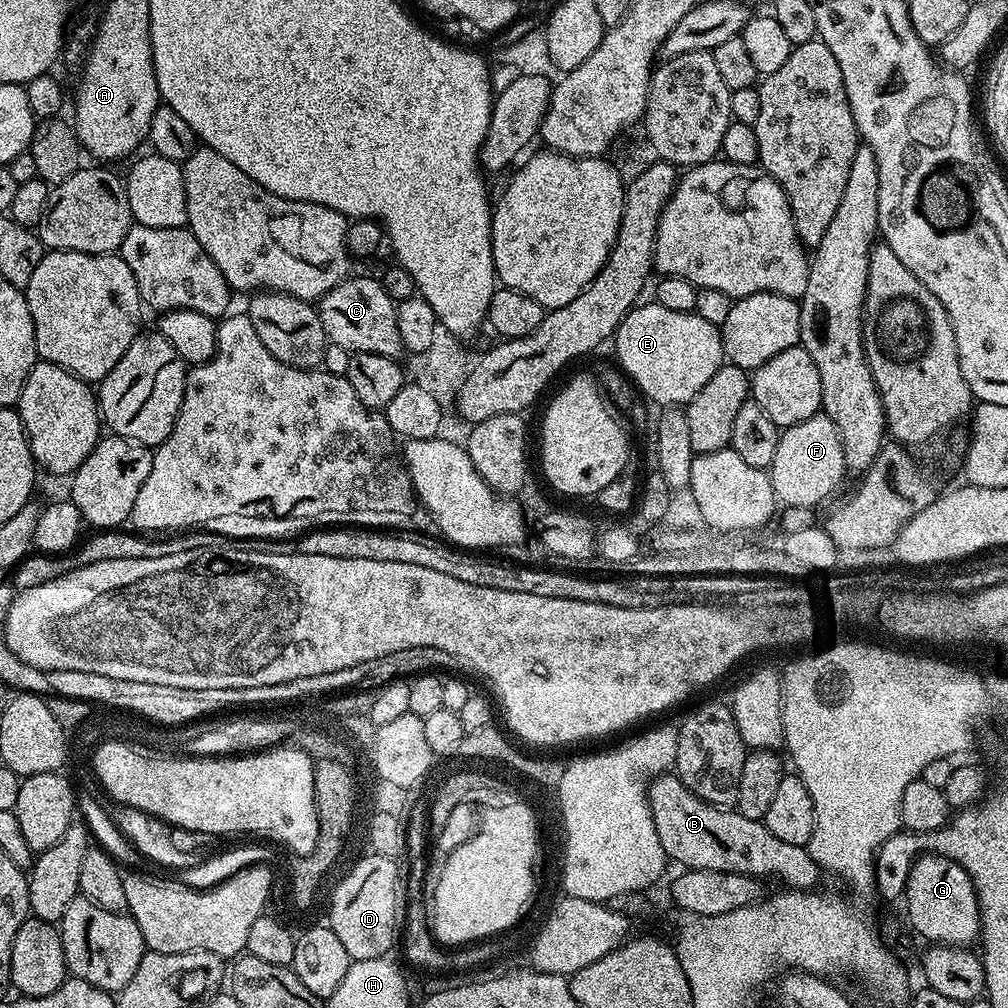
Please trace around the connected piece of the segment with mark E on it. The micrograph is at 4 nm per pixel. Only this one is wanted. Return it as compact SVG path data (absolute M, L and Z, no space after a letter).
M655 302L644 303L637 303L616 327L615 363L651 403L653 400L659 406L687 406L725 363L719 327L696 312L666 310L666 306Z

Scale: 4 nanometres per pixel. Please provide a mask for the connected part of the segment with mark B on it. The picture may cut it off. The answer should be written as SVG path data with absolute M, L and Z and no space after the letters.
M661 774L651 781L646 788L648 805L654 818L654 830L658 834L658 842L662 842L662 850L669 861L677 860L685 869L698 871L733 872L767 878L773 876L781 880L783 887L788 890L812 890L817 886L822 870L814 862L805 846L790 846L790 842L781 842L774 838L763 820L746 818L738 811L728 806L711 804L694 795L675 774Z

